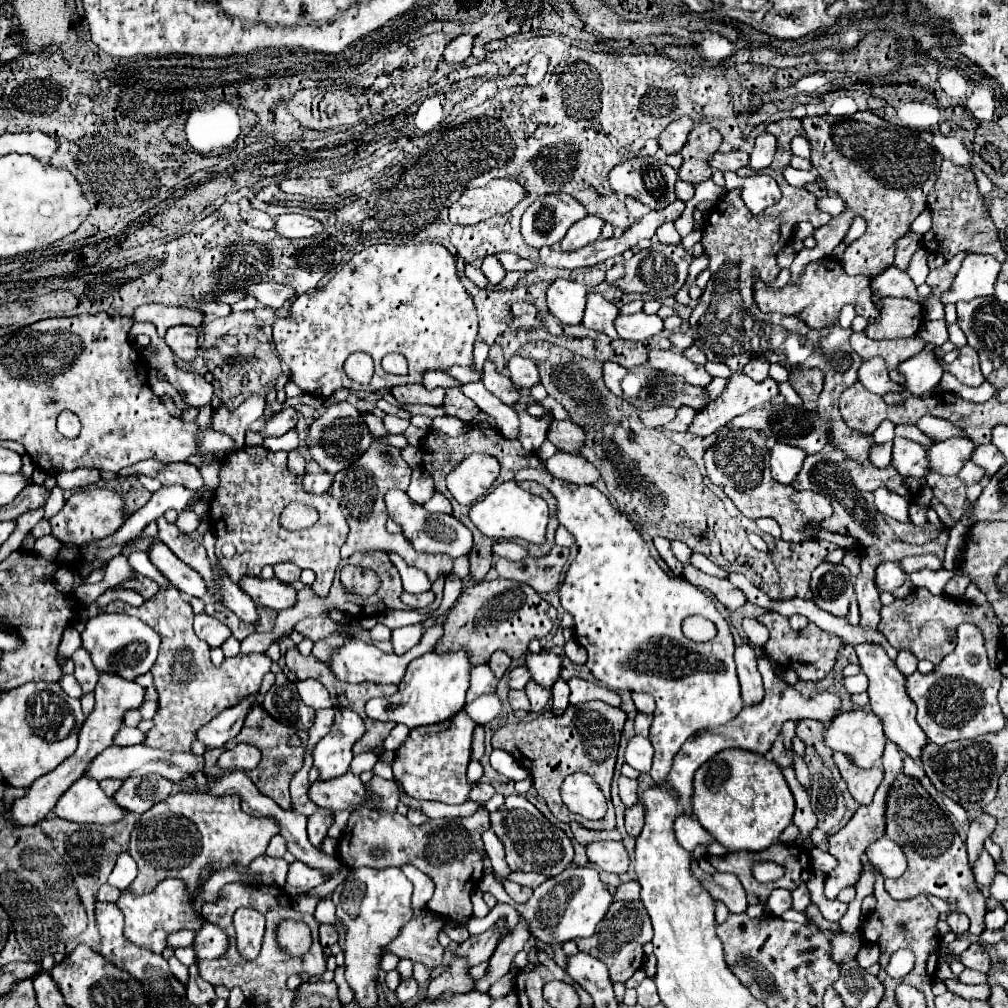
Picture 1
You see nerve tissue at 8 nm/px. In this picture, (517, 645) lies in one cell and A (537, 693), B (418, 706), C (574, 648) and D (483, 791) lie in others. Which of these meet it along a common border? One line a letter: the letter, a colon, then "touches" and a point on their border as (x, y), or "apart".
A: apart
B: touches (456, 651)
C: apart
D: apart

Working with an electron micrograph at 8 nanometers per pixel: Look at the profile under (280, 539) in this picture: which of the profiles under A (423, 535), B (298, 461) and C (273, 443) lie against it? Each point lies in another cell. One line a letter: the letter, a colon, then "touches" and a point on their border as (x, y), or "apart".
A: apart
B: touches (288, 468)
C: touches (274, 450)

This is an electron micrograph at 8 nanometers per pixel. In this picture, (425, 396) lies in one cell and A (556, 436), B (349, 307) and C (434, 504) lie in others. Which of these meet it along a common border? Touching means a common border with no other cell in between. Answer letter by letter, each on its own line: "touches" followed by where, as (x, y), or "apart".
A: apart
B: touches (405, 383)
C: apart

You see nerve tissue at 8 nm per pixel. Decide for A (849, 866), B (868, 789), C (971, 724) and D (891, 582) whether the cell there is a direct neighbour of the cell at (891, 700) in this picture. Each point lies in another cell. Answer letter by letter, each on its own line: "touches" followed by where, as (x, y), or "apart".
A: touches (895, 745)
B: apart
C: touches (916, 710)
D: apart

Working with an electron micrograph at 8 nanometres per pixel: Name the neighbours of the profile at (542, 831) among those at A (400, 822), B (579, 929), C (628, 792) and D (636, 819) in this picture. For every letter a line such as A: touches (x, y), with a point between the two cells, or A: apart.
A: touches (490, 820)
B: touches (561, 872)
C: apart
D: apart

